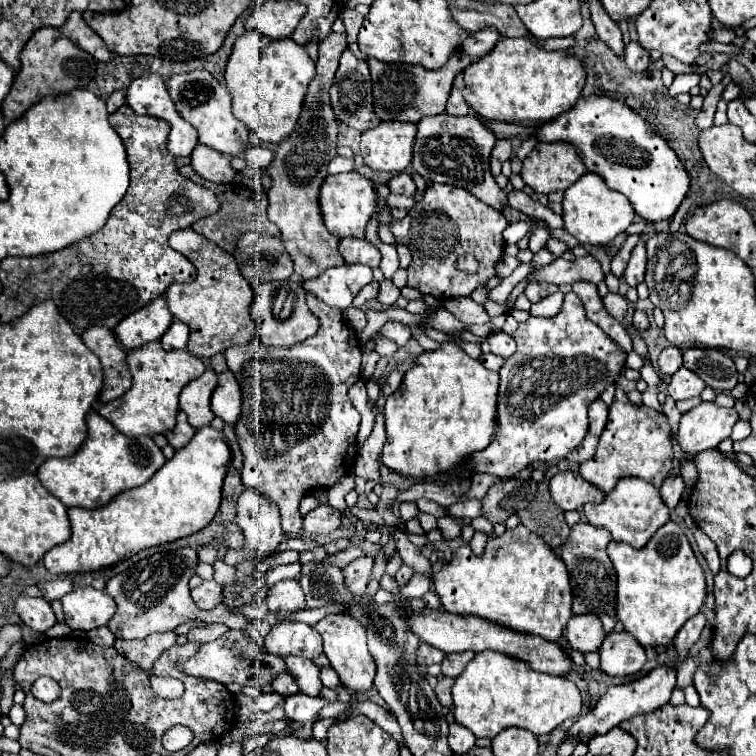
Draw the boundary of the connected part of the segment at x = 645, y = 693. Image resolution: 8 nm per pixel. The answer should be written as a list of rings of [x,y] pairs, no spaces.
[[[657,666],[647,676],[639,678],[635,682],[623,684],[623,686],[609,686],[607,692],[595,704],[595,708],[589,710],[587,714],[583,714],[567,730],[567,736],[569,738],[579,738],[579,740],[589,740],[589,738],[593,738],[597,734],[607,734],[611,728],[619,726],[619,722],[629,720],[631,716],[639,716],[639,714],[653,712],[655,708],[659,708],[665,702],[669,702],[669,694],[673,692],[673,686],[675,686],[675,670],[671,670],[667,666]]]

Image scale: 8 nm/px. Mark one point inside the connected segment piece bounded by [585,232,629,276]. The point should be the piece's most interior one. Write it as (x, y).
(604, 254)

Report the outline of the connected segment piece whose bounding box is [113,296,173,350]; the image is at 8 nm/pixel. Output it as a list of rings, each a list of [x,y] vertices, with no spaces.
[[[159,296],[149,306],[141,308],[135,314],[121,320],[113,328],[113,334],[123,344],[123,348],[133,350],[139,344],[159,340],[165,334],[165,330],[169,328],[171,320],[173,320],[173,316],[167,308],[167,302],[163,296]]]

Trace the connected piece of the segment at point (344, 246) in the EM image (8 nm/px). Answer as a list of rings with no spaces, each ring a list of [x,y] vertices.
[[[343,238],[339,242],[339,252],[341,252],[341,256],[345,258],[347,264],[367,264],[371,268],[377,268],[379,260],[381,260],[379,250],[367,240]]]

